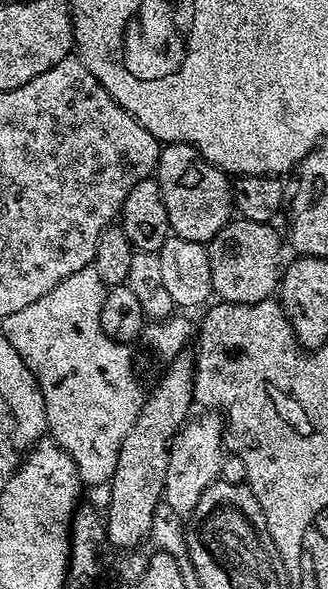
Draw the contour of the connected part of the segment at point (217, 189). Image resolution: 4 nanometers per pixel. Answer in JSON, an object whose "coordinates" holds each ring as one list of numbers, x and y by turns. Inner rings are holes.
{"coordinates":[[165,144,158,153,156,178,171,232,184,237,184,241,209,243,235,214,234,198,230,192,231,180,226,172,211,165,192,145]]}

